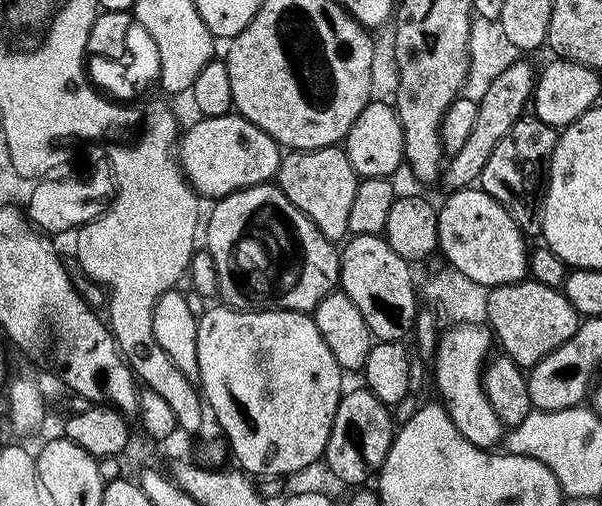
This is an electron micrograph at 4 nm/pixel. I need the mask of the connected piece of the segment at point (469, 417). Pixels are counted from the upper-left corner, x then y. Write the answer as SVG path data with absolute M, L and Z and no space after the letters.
M456 324L448 327L440 335L436 360L433 367L435 373L435 388L439 391L438 399L443 409L453 418L453 426L461 430L469 442L480 446L491 446L502 441L505 435L505 425L497 418L493 406L485 398L483 389L483 370L485 361L493 348L493 333L490 327L483 324Z

